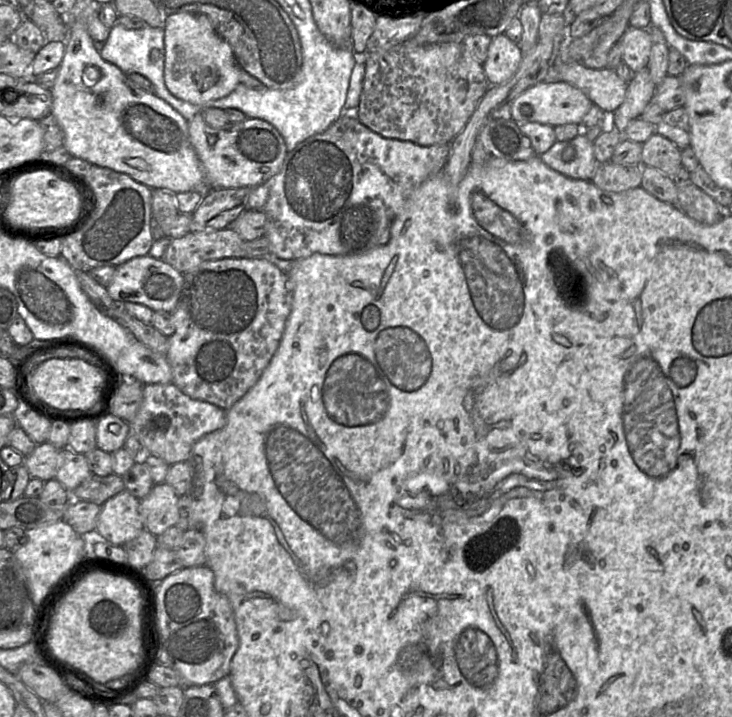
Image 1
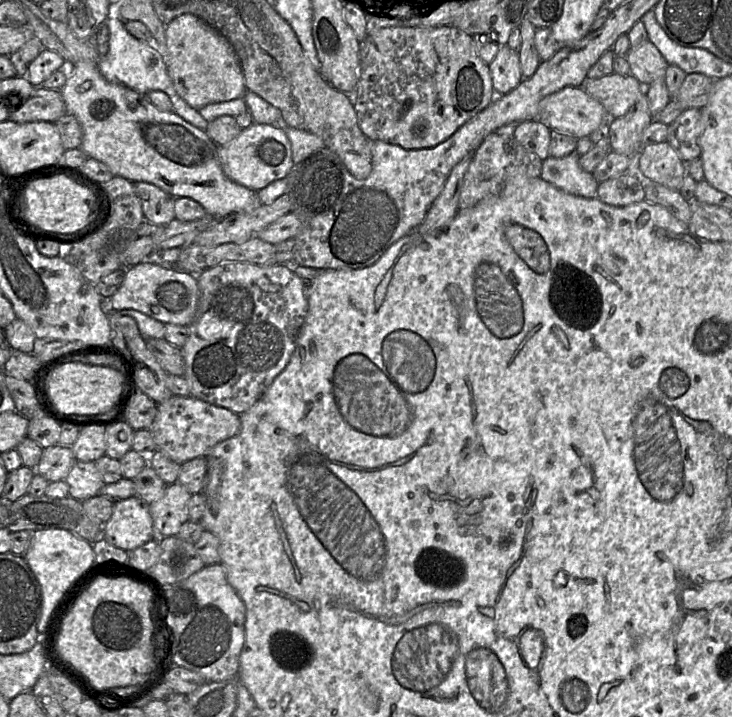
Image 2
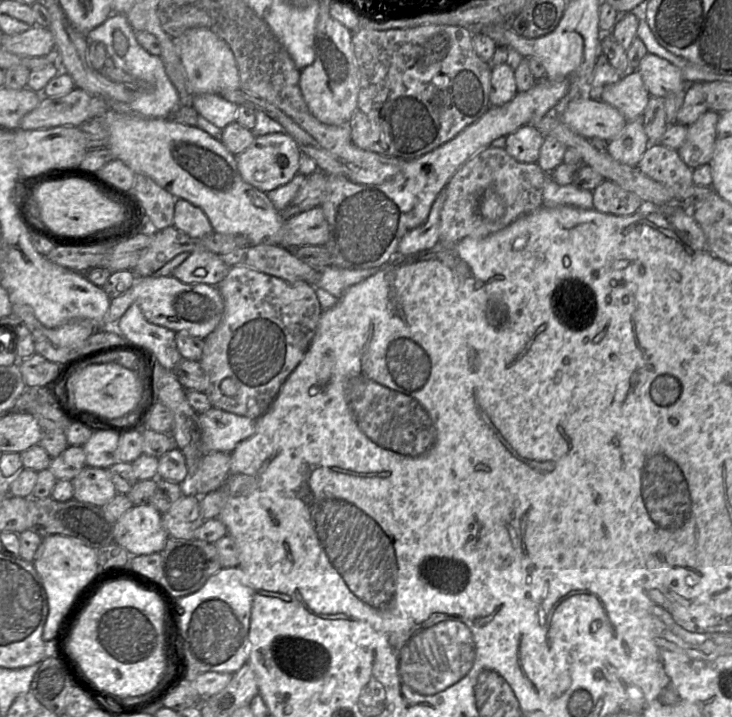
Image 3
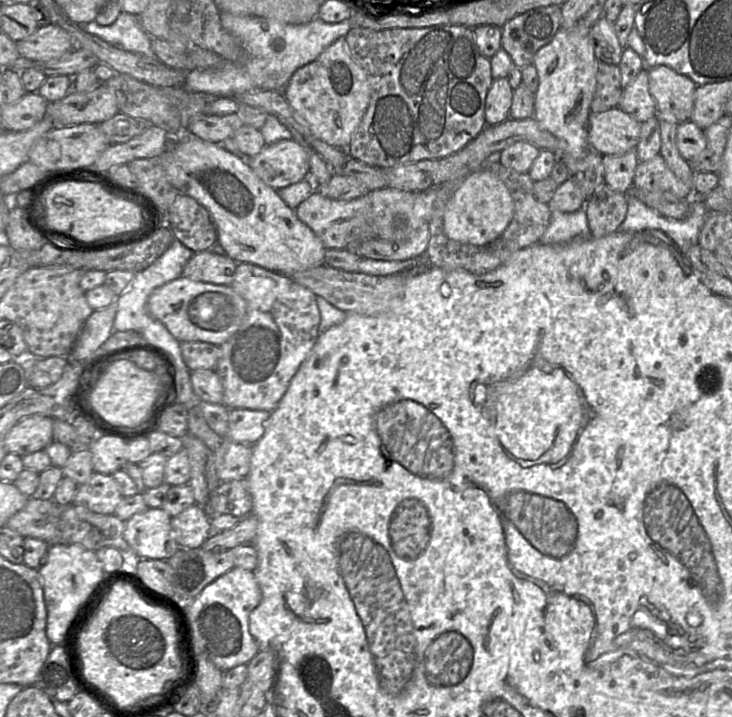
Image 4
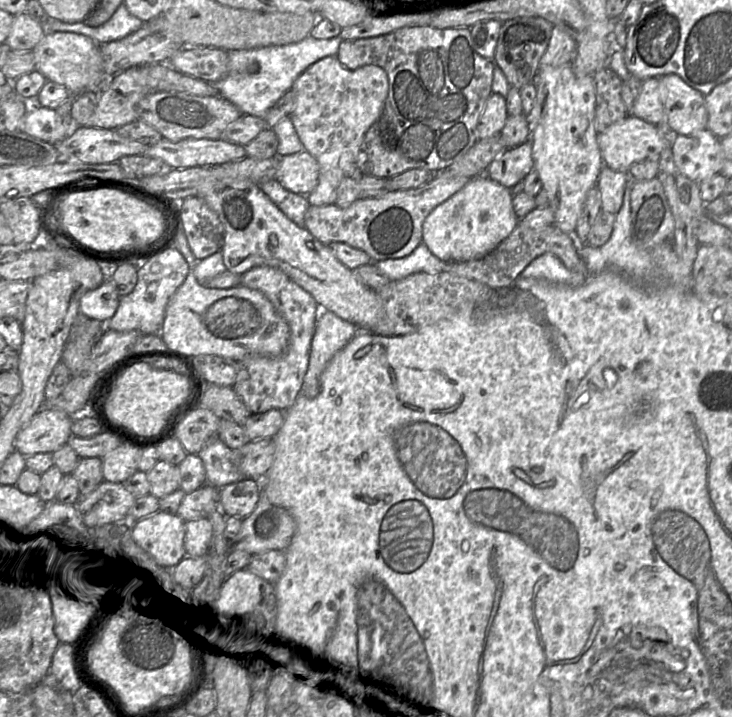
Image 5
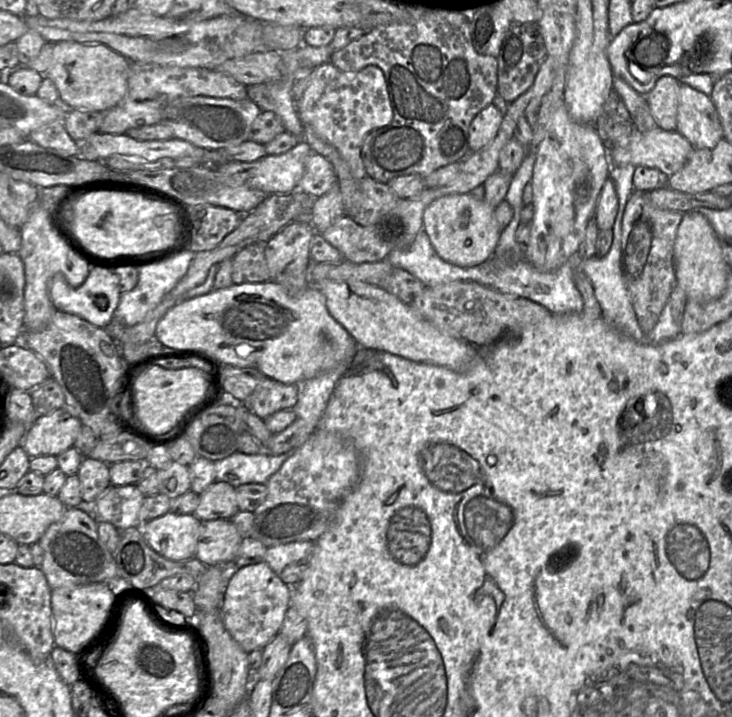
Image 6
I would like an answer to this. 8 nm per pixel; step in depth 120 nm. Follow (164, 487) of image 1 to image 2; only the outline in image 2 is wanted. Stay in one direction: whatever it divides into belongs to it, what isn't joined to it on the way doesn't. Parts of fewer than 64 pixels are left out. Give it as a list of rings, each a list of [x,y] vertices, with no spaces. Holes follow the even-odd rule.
[[[179,483],[168,484],[164,495],[148,504],[156,537],[176,536],[181,526],[189,521],[188,501],[191,493]]]

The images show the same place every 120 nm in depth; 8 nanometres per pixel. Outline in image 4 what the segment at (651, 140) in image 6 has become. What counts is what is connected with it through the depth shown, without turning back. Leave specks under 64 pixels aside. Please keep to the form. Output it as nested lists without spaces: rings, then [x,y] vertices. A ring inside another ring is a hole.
[[[619,107],[592,113],[588,120],[590,149],[602,155],[621,155],[636,149],[641,123]]]

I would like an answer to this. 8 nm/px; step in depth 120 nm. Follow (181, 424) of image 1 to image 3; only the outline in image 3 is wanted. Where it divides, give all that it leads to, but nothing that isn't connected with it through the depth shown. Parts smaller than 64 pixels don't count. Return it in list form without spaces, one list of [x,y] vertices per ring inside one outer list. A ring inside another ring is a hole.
[[[211,407],[198,414],[201,446],[206,452],[231,453],[237,444],[255,433],[256,419]]]

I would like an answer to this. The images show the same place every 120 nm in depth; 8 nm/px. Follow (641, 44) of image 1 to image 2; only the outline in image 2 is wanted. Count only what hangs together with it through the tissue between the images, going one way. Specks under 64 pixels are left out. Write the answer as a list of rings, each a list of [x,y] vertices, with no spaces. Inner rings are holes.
[[[650,40],[637,48],[630,48],[626,58],[630,65],[631,75],[644,87],[659,78],[665,78],[669,64]]]

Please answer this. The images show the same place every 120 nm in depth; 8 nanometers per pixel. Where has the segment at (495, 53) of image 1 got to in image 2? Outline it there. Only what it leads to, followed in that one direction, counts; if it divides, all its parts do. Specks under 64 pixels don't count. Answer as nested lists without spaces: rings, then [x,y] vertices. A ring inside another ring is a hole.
[[[507,44],[499,46],[497,55],[489,64],[493,89],[496,96],[502,96],[515,89],[522,81],[519,54]]]

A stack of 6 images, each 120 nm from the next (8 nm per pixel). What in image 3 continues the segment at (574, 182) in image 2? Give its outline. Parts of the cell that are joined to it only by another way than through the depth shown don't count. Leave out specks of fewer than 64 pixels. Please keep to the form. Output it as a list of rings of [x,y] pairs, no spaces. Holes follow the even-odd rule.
[[[546,173],[542,189],[543,206],[568,205],[584,209],[593,208],[593,192],[573,183],[559,185]]]

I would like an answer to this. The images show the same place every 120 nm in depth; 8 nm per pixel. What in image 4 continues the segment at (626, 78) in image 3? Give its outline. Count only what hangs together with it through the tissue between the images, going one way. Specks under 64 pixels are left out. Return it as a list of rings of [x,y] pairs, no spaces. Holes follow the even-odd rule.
[[[642,69],[623,89],[618,107],[640,123],[657,115],[657,107],[649,91],[648,69]]]

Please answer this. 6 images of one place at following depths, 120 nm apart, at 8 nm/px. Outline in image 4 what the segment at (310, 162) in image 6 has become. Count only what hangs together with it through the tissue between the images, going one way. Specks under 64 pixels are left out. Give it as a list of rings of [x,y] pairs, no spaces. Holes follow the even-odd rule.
[[[293,139],[266,144],[248,166],[269,187],[280,190],[306,178],[310,167],[305,149]]]

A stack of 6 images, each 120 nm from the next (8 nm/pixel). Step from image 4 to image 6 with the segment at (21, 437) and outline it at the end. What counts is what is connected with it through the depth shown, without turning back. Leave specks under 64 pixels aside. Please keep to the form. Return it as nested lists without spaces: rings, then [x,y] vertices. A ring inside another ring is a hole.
[[[62,407],[46,415],[36,415],[21,446],[29,457],[58,456],[74,446],[82,423]]]

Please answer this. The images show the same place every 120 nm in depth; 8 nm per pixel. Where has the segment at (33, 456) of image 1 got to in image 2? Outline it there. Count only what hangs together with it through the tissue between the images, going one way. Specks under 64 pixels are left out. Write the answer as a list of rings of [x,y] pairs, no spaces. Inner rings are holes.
[[[58,443],[43,449],[35,472],[49,482],[64,480],[76,462],[71,447]]]

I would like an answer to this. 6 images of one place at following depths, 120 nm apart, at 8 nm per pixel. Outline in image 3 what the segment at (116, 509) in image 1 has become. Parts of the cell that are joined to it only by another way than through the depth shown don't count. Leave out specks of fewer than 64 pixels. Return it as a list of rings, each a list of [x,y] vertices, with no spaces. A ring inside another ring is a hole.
[[[151,504],[133,505],[114,523],[114,542],[129,554],[161,552],[169,538],[162,513]]]

